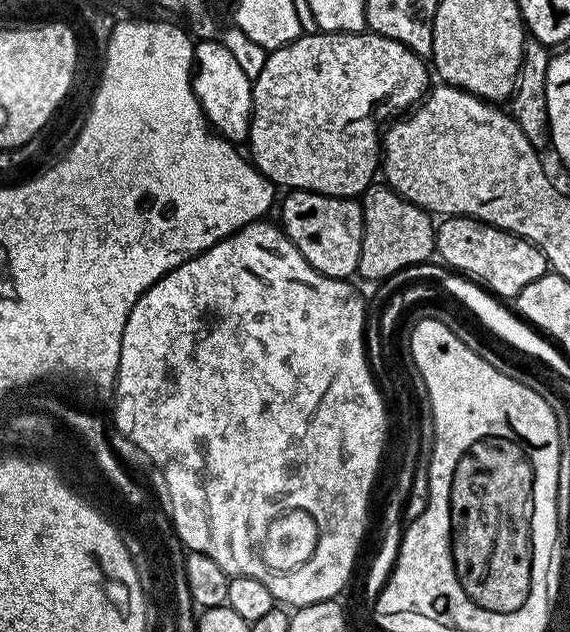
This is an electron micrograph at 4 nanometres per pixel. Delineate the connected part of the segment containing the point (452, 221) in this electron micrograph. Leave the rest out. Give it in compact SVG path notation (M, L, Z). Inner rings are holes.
M445 216L435 226L435 254L446 262L446 267L460 272L464 277L482 285L502 300L513 300L527 284L539 280L550 269L549 262L545 259L545 253L533 242L512 234L506 230L500 230L498 226L486 226L478 218L463 218L460 216Z

